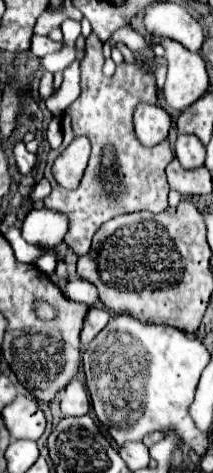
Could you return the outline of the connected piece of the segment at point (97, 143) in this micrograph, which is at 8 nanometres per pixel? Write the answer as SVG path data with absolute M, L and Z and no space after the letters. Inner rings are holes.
M93 34L87 36L87 50L81 62L81 96L63 112L61 119L63 142L58 149L49 152L44 168L44 176L53 186L51 194L45 198L45 208L63 212L69 218L69 232L65 234L65 244L73 248L77 256L89 252L91 238L103 222L127 212L149 210L157 214L167 208L169 186L165 180L165 166L175 156L168 139L152 150L143 148L137 142L137 136L133 132L133 122L131 122L137 104L157 104L153 66L165 64L165 60L143 58L139 66L123 64L109 80L101 72L103 68L101 46L103 44L101 40L97 40L97 36ZM77 136L87 136L91 140L93 150L79 188L65 190L55 182L51 168L55 158Z

